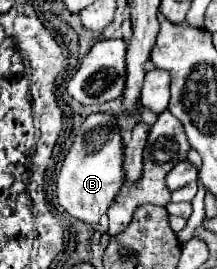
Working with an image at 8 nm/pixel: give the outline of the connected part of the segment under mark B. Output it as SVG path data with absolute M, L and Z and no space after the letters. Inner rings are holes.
M110 112L90 114L84 120L58 174L56 196L58 196L60 206L74 218L88 224L96 224L100 216L106 214L114 196L122 188L122 182L124 182L122 160L124 156L122 156L120 130L118 130L114 114Z

